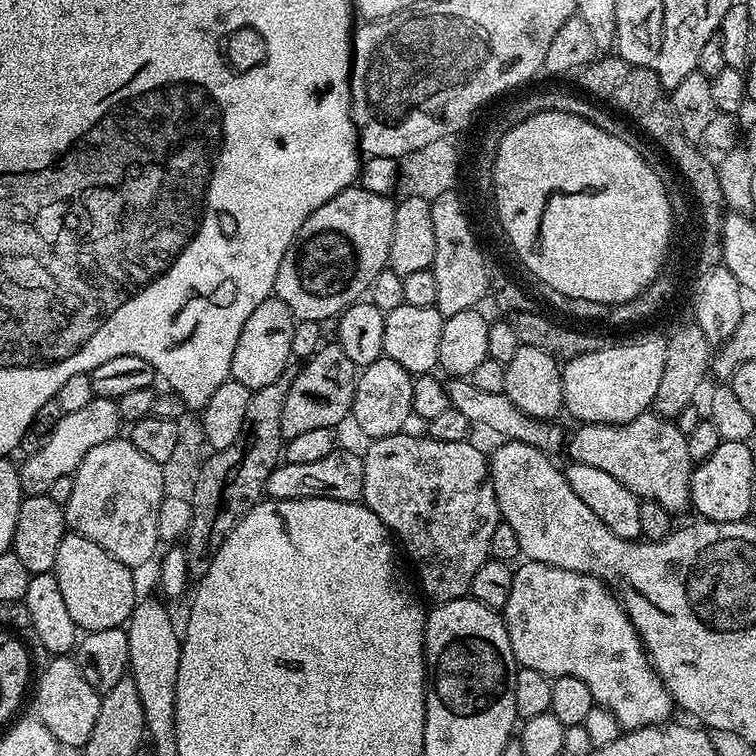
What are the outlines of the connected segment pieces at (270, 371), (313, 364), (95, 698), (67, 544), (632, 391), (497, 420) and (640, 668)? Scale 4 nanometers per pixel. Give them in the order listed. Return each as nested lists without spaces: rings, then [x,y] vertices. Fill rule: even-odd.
[[[274,294],[267,296],[262,306],[258,306],[258,310],[246,318],[246,326],[242,326],[242,334],[238,334],[238,346],[234,346],[234,358],[230,362],[231,379],[253,390],[270,386],[282,379],[288,368],[288,360],[293,359],[290,341],[294,338],[297,323],[286,302]]]
[[[335,342],[325,343],[310,359],[303,361],[300,373],[291,377],[286,406],[282,406],[282,434],[285,441],[298,438],[298,434],[306,430],[335,429],[345,419],[349,419],[358,369],[350,358],[346,358],[346,350],[342,350]]]
[[[71,655],[57,656],[47,662],[49,664],[45,666],[44,673],[41,676],[39,673],[38,679],[34,684],[34,696],[36,692],[35,715],[44,723],[46,730],[50,730],[50,734],[54,734],[57,744],[65,749],[83,749],[84,744],[90,742],[90,733],[94,730],[94,722],[98,722],[98,710],[102,699],[101,693],[97,692],[94,686],[90,686],[90,682],[86,682],[79,664],[76,663]]]
[[[65,534],[62,538],[62,546],[58,546],[58,558],[54,575],[58,587],[62,589],[62,598],[66,601],[70,618],[74,618],[77,629],[85,633],[98,630],[110,630],[111,628],[124,628],[128,619],[132,617],[132,611],[136,609],[138,593],[136,593],[136,580],[133,569],[128,568],[118,558],[111,556],[98,542],[90,542],[90,538],[75,534]]]
[[[636,340],[633,344],[612,344],[609,348],[597,346],[593,352],[576,356],[563,365],[562,394],[566,412],[580,424],[625,424],[645,415],[655,405],[658,381],[666,367],[666,343],[661,340]]]
[[[452,378],[447,381],[448,402],[451,408],[459,410],[468,420],[469,425],[481,424],[488,432],[496,436],[504,436],[505,441],[517,440],[523,444],[529,444],[538,449],[539,452],[556,454],[566,444],[566,432],[559,428],[559,423],[550,420],[535,420],[530,414],[518,410],[514,402],[505,396],[503,392],[490,392],[478,390],[468,378]]]
[[[528,560],[519,567],[513,571],[514,586],[510,586],[510,598],[502,610],[517,665],[538,670],[549,678],[582,678],[582,682],[590,686],[593,701],[599,707],[610,710],[610,714],[618,718],[621,729],[663,725],[671,717],[668,715],[674,709],[674,701],[662,678],[654,670],[648,651],[640,641],[640,635],[636,633],[636,627],[630,622],[626,610],[620,605],[616,593],[604,581],[596,576],[588,576],[585,572],[551,568],[537,560]]]

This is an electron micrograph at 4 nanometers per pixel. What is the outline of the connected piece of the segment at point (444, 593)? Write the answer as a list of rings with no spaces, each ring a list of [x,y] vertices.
[[[407,431],[399,432],[396,436],[387,436],[381,440],[371,441],[367,446],[368,449],[363,449],[364,457],[364,494],[362,497],[363,503],[367,504],[368,509],[374,514],[378,514],[378,518],[385,524],[388,531],[393,537],[408,551],[408,556],[412,559],[412,564],[416,567],[416,572],[420,575],[420,584],[418,588],[425,597],[426,595],[436,604],[445,604],[451,600],[465,599],[472,591],[472,583],[474,582],[474,574],[478,574],[478,566],[482,566],[490,559],[488,551],[490,550],[490,538],[494,535],[494,526],[501,524],[500,507],[498,506],[498,498],[494,494],[494,486],[492,485],[492,473],[490,471],[490,460],[480,448],[475,448],[472,445],[471,439],[463,440],[462,442],[442,442],[441,440],[433,440],[427,434],[421,436],[408,436]]]

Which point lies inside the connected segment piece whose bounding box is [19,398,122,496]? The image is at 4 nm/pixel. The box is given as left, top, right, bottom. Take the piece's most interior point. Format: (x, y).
(78, 432)

